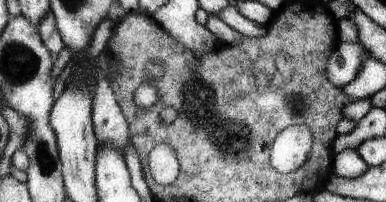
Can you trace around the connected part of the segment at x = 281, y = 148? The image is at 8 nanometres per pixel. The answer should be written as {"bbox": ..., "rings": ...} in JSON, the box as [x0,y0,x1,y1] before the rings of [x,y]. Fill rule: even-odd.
{"bbox":[271,126,311,174],"rings":[[[287,126],[271,144],[271,166],[279,174],[301,168],[311,150],[311,134],[303,126]]]}

